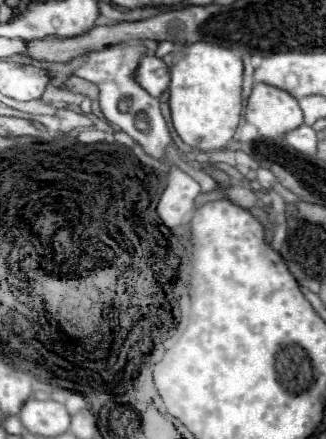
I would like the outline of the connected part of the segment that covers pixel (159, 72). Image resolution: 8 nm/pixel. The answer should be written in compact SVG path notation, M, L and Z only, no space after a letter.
M145 56L137 70L139 84L155 98L159 98L169 88L169 66L165 70L165 62L157 56Z

